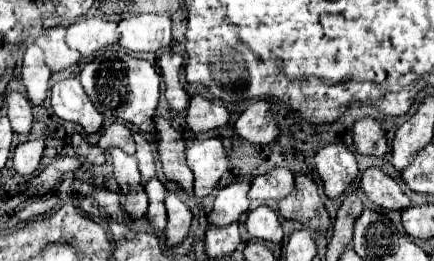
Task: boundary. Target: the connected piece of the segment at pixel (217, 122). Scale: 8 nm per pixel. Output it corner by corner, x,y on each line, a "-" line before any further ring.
193,96
187,108
187,126
195,134
203,134
215,130
229,120
229,112
225,106
217,106
213,100
205,100
201,96

